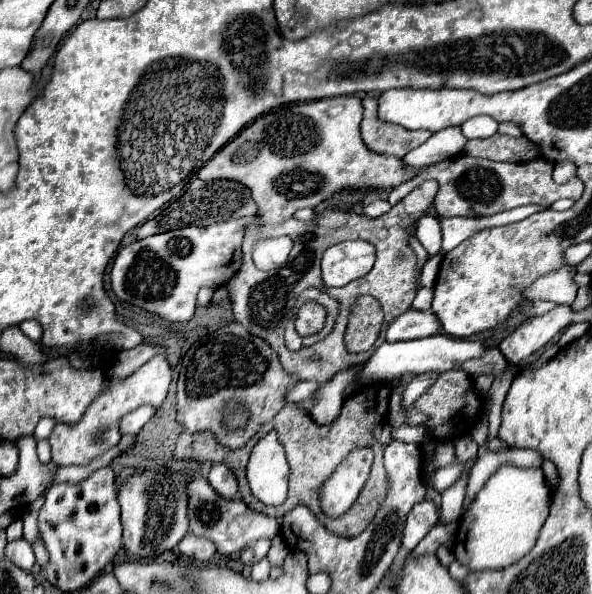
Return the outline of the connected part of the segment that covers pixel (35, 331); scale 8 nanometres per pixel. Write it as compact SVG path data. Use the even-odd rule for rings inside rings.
M24 321L19 325L19 328L29 339L33 339L33 341L39 341L39 339L41 339L41 333L43 333L43 331L41 331L41 325L38 321Z

